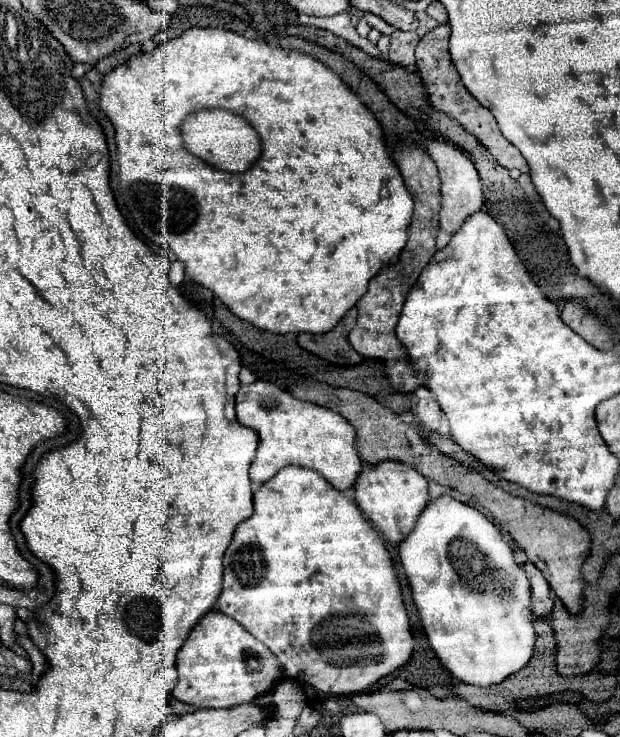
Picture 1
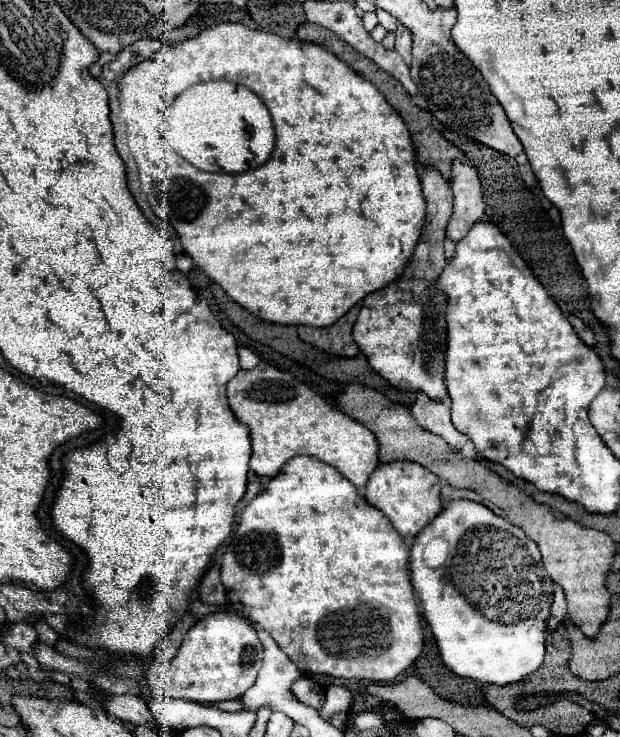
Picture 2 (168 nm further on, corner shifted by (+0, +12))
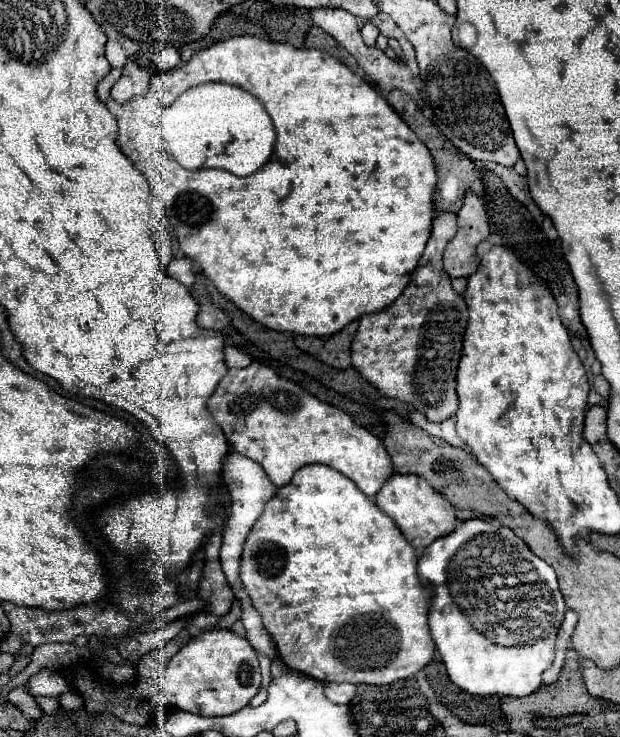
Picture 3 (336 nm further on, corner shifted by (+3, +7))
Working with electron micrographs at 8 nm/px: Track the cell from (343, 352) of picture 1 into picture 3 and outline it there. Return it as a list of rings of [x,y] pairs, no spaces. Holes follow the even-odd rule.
[[[351,321],[343,331],[331,335],[331,337],[305,337],[297,335],[295,345],[301,351],[311,353],[319,361],[337,367],[337,369],[347,369],[351,365],[351,339],[357,331],[357,321]]]

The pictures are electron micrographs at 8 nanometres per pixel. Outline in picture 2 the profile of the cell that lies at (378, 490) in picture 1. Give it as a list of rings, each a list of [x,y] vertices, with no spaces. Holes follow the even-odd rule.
[[[396,460],[394,464],[380,464],[368,484],[366,484],[366,500],[376,506],[378,510],[382,510],[390,522],[394,524],[394,528],[408,540],[412,540],[426,524],[430,524],[436,514],[442,512],[442,500],[440,500],[440,478],[434,476],[432,472],[428,472],[424,466],[416,464],[416,462],[404,462],[404,460]]]

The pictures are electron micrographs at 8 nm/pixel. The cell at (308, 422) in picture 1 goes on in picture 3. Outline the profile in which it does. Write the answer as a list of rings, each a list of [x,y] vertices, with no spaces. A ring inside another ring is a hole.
[[[259,361],[245,369],[229,369],[207,409],[223,429],[231,449],[259,463],[277,487],[285,485],[299,467],[323,463],[349,477],[367,497],[375,497],[393,473],[389,453],[375,435],[353,423],[347,413],[319,401],[295,381],[279,377]]]

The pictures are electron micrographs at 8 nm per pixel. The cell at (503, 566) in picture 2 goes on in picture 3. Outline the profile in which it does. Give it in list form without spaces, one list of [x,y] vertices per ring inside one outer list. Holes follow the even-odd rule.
[[[467,519],[467,521],[459,523],[449,535],[443,535],[443,537],[435,539],[423,551],[423,555],[419,557],[419,563],[417,563],[417,575],[423,583],[423,587],[433,589],[431,599],[429,599],[429,629],[431,629],[431,637],[433,637],[435,645],[437,645],[437,651],[439,651],[445,667],[447,667],[447,675],[457,687],[461,687],[463,691],[467,691],[471,695],[481,695],[481,697],[487,697],[487,695],[525,697],[525,695],[533,693],[543,683],[543,671],[553,661],[553,639],[557,635],[557,629],[561,625],[561,617],[565,613],[565,601],[563,601],[563,595],[559,591],[555,571],[543,559],[533,555],[523,539],[519,539],[509,527],[503,527],[499,521]]]

